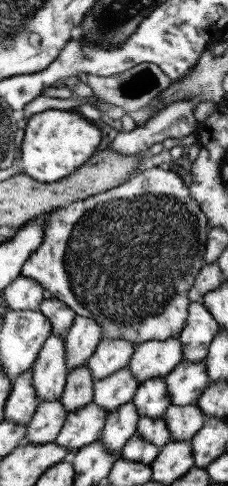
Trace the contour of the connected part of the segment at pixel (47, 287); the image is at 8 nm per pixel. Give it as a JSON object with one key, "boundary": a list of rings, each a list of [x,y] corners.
{"boundary":[[[152,166],[149,170],[132,175],[129,181],[124,181],[123,184],[111,190],[103,191],[84,200],[65,204],[46,213],[44,220],[42,220],[44,238],[42,238],[40,246],[30,254],[27,262],[24,262],[21,275],[36,280],[47,296],[62,300],[62,304],[68,306],[74,314],[94,320],[102,328],[100,340],[106,338],[109,340],[128,340],[128,342],[138,345],[150,340],[177,338],[178,332],[182,330],[187,317],[188,289],[192,286],[195,276],[198,275],[200,268],[203,266],[203,254],[208,230],[206,219],[196,202],[190,198],[188,188],[180,176],[176,175],[169,167]]]}

